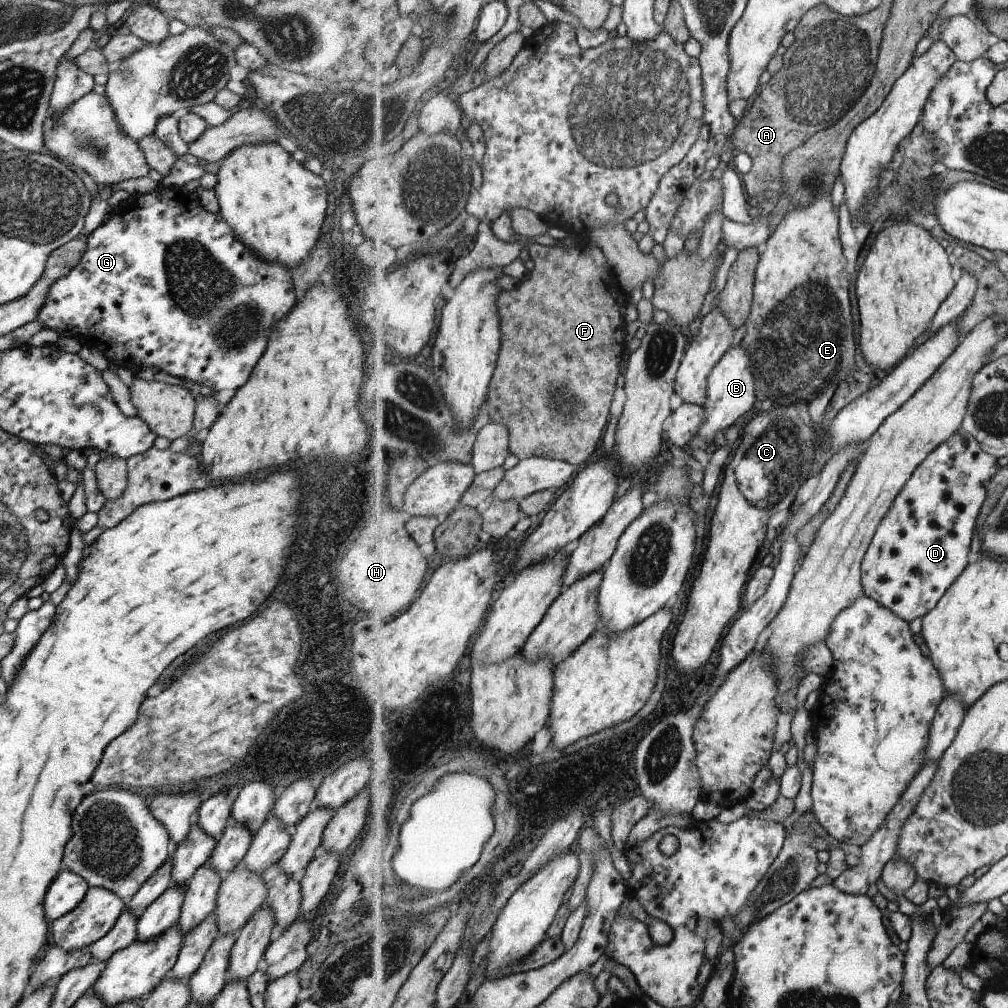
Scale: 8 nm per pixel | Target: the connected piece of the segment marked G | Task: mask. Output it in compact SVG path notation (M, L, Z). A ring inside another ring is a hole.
M158 185L154 190L147 194L133 194L125 202L121 202L105 219L98 227L91 231L86 238L86 249L85 252L81 255L77 266L74 266L63 278L56 280L50 287L46 296L45 304L41 307L41 310L38 310L38 315L34 320L37 320L41 323L42 327L50 328L57 332L58 336L67 336L75 338L79 341L80 346L87 346L87 348L95 348L97 352L101 352L108 362L117 362L117 364L123 368L128 368L133 373L136 373L141 367L151 367L156 368L158 371L164 372L165 374L170 374L175 378L182 378L185 380L191 380L191 382L197 382L197 384L202 384L208 389L211 389L213 393L219 392L219 390L237 390L237 387L243 386L249 378L250 372L252 371L255 362L259 360L259 356L263 354L265 350L265 338L269 334L271 324L277 322L277 318L285 316L293 304L295 304L295 293L294 288L291 286L292 280L290 277L290 271L285 265L282 265L278 262L265 262L261 260L257 255L252 255L250 250L242 244L240 240L236 239L236 236L233 234L231 227L219 216L218 212L208 212L205 211L199 201L195 192L189 192L184 187L163 187Z

